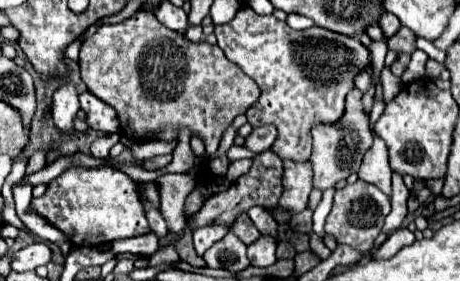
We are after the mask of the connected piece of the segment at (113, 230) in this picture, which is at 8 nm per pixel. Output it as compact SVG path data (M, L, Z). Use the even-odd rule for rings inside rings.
M98 166L98 168L68 168L58 178L48 184L48 190L42 198L34 198L30 210L36 210L44 216L52 226L60 228L74 246L100 246L106 242L114 242L118 238L134 238L150 232L144 204L138 192L136 182L114 166Z

